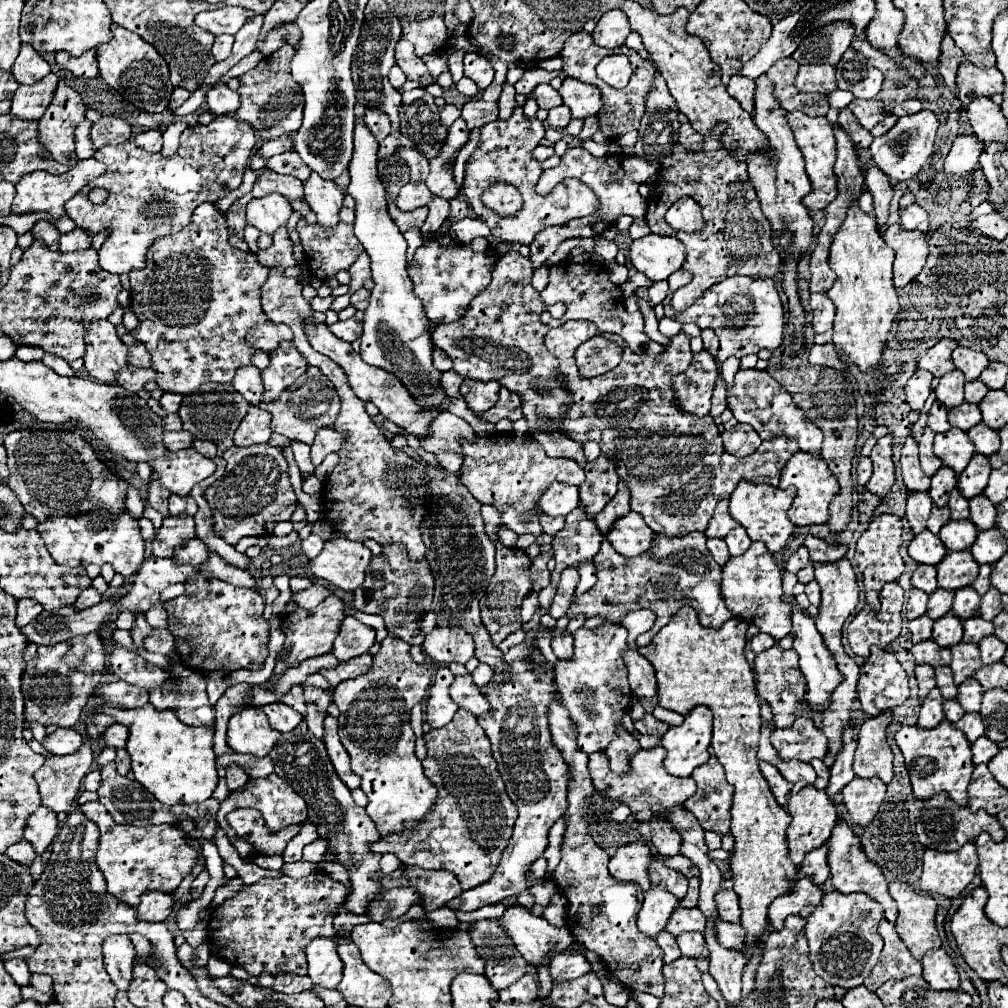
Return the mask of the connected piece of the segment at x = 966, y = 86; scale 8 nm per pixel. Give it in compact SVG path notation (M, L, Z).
M962 59L958 67L956 85L958 85L958 99L962 105L966 105L966 95L968 97L978 97L978 95L992 97L994 93L1004 91L1002 73L996 67L990 67L990 69L976 67L968 63L966 59Z

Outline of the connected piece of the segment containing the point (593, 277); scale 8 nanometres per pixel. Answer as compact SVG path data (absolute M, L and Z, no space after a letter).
M566 261L566 263L552 265L550 267L550 283L540 295L542 295L542 301L546 305L554 305L554 303L562 301L568 307L568 311L564 313L562 319L552 319L552 315L548 311L542 313L540 319L548 327L558 327L558 325L570 321L570 319L584 319L584 321L592 321L602 333L608 331L608 333L620 335L634 353L648 353L652 357L662 353L662 345L650 341L650 337L644 333L642 313L640 311L636 311L636 313L626 313L624 311L622 291L620 291L620 287L616 287L608 279L608 271L600 263L586 261L586 263L576 265L576 263Z

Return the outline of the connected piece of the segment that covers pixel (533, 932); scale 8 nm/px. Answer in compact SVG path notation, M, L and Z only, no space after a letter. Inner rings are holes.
M520 905L508 907L500 923L532 967L544 965L556 953L565 951L574 943L572 933L566 927L552 927L544 917L532 915Z

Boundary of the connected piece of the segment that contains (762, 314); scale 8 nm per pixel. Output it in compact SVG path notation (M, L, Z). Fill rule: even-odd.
M680 269L668 277L670 291L668 291L668 297L664 299L666 315L674 317L682 323L696 323L700 329L704 329L704 327L712 329L720 339L720 351L716 355L716 359L720 363L724 363L730 355L744 357L750 353L758 353L760 349L774 351L776 347L780 347L782 333L784 333L784 309L782 309L778 291L776 291L776 283L770 277L766 277L766 279L742 277L742 275L728 277L722 283L710 287L686 311L674 311L672 309L672 295L682 285L688 285L690 279L692 279L692 273L684 271L684 269Z

